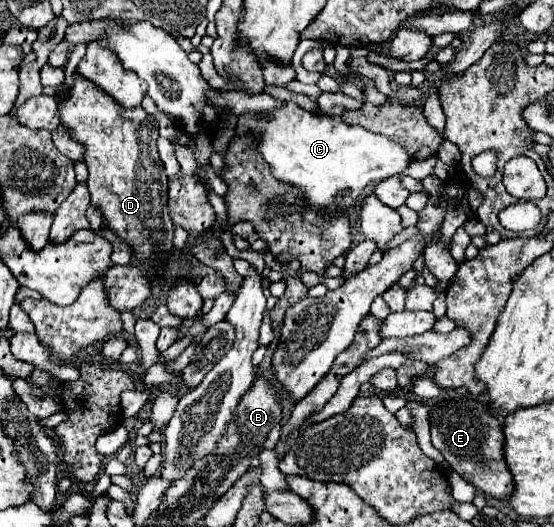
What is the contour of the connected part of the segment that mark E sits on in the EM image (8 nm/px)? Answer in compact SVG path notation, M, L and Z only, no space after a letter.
M466 394L462 398L436 402L430 414L430 430L432 444L442 452L452 470L456 470L464 480L492 498L510 498L514 492L514 480L504 458L506 438L502 434L502 424L492 416L488 404L482 398Z

